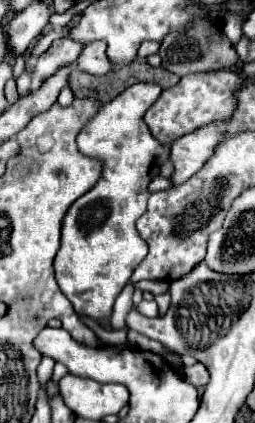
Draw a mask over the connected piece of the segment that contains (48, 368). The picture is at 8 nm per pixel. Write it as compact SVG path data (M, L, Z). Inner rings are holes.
M42 356L42 362L40 362L40 366L38 366L38 378L40 378L40 384L42 384L42 386L50 380L52 368L54 368L54 360L50 360L50 357Z

